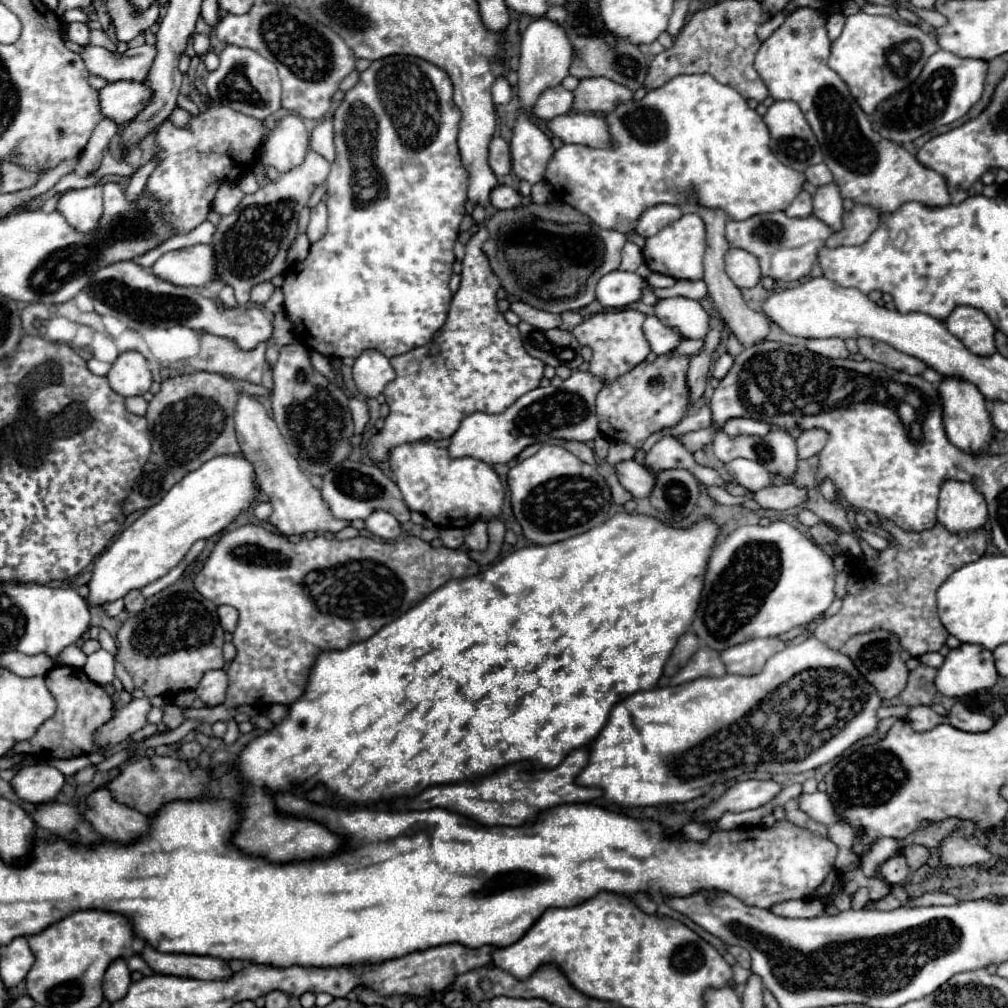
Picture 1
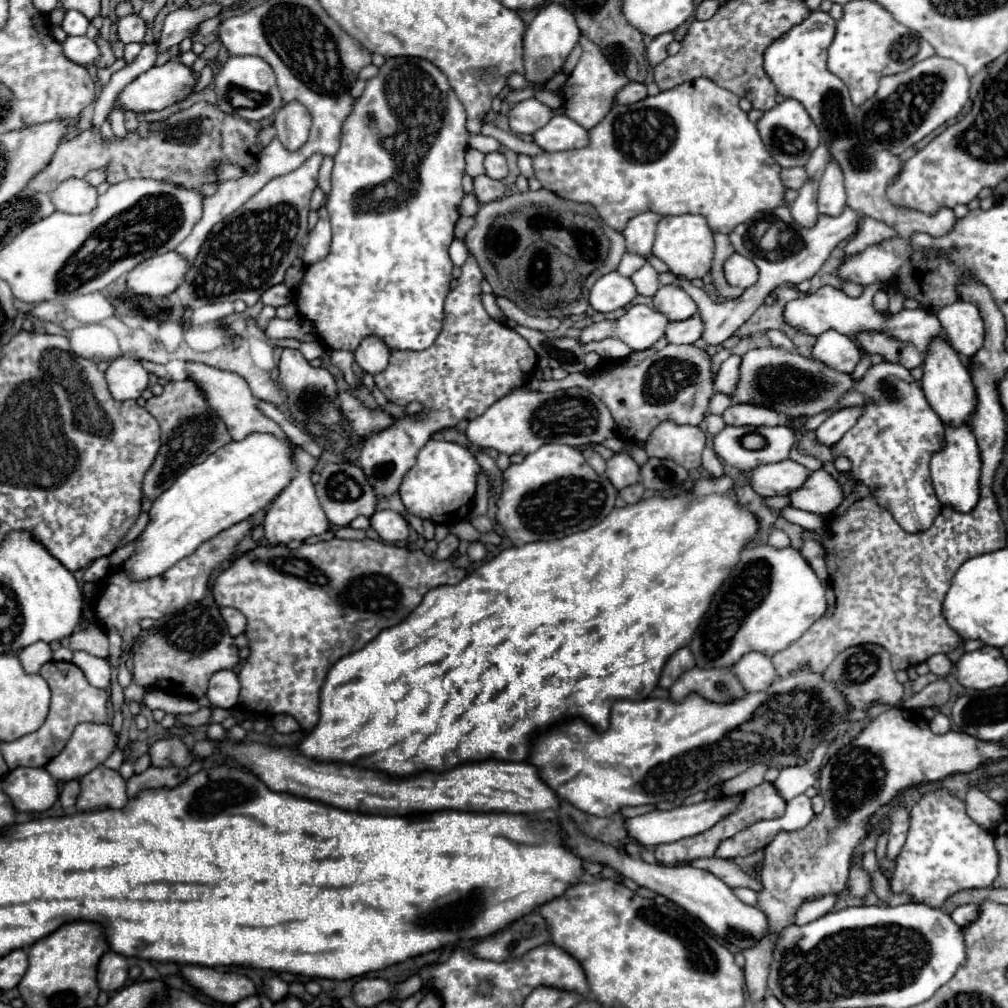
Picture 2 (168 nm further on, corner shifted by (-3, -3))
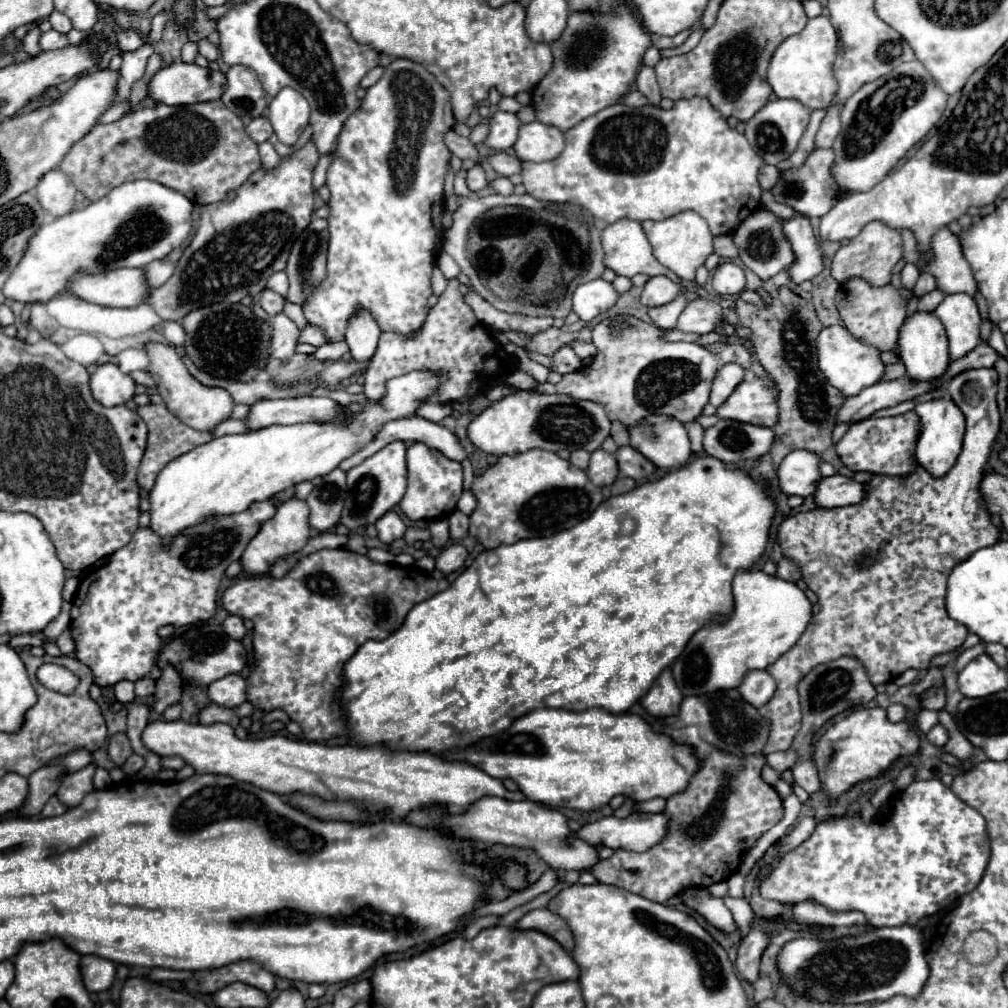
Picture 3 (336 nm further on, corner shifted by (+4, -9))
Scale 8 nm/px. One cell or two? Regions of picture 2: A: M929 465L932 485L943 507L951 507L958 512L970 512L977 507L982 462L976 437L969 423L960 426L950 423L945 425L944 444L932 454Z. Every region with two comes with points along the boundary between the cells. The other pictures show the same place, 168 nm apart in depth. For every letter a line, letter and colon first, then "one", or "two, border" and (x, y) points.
A: one

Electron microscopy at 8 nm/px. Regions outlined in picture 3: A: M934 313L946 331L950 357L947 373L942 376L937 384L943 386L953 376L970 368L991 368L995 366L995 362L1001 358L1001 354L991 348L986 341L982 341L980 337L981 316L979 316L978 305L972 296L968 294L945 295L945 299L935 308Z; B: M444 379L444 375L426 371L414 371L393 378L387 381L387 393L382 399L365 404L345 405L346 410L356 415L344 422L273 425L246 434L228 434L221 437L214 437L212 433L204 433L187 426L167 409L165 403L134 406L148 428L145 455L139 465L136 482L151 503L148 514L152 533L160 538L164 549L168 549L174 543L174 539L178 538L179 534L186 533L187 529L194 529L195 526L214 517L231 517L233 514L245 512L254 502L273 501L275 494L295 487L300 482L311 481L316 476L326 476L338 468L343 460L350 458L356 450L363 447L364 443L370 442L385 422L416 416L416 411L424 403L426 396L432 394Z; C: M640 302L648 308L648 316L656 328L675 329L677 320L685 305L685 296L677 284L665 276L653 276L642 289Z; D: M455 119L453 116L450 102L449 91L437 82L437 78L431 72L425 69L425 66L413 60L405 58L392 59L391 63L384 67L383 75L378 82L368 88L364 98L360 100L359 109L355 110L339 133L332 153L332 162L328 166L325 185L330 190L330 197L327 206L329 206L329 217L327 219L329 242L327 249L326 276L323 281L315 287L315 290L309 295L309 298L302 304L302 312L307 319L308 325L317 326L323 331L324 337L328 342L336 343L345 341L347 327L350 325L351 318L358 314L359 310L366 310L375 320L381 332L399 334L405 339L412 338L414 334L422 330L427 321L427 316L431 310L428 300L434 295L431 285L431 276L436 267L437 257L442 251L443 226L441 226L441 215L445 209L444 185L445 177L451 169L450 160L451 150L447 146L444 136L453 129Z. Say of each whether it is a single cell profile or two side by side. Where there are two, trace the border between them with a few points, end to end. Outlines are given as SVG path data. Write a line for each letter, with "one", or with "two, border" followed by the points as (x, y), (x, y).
A: two, border (981, 340), (965, 356), (950, 361)
B: two, border (213, 436), (209, 441), (186, 451), (172, 460), (156, 476), (152, 488), (146, 494)
C: two, border (679, 292), (675, 299), (665, 305), (658, 305), (648, 309)
D: one

